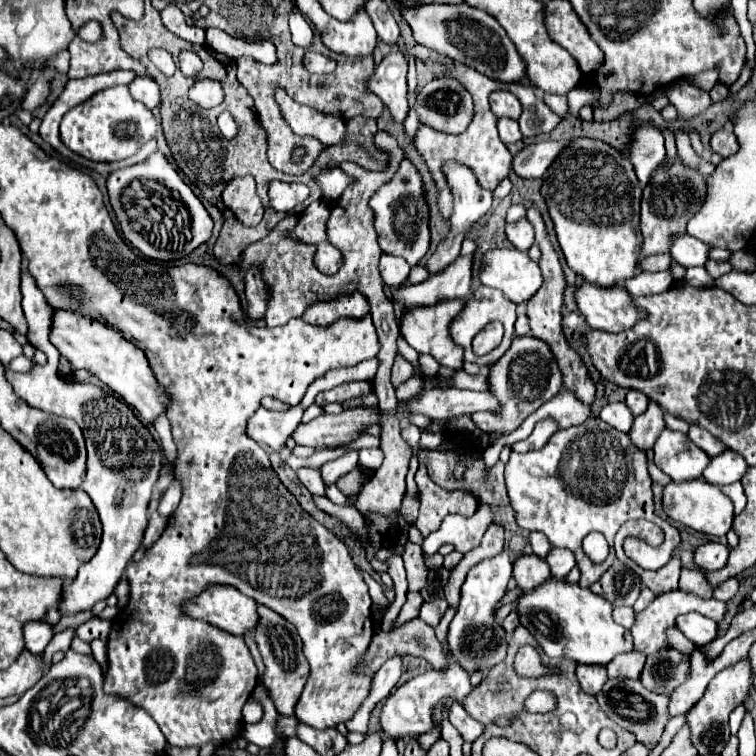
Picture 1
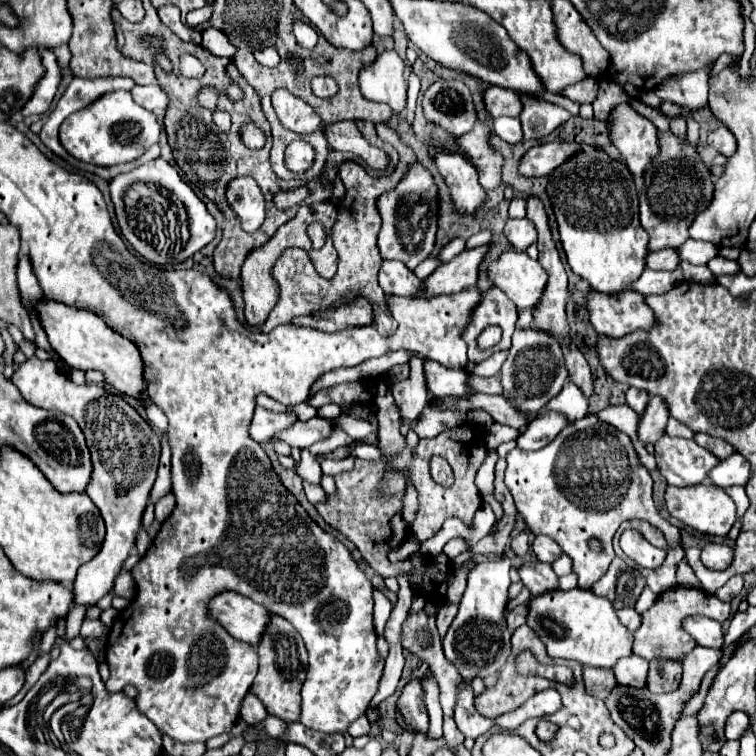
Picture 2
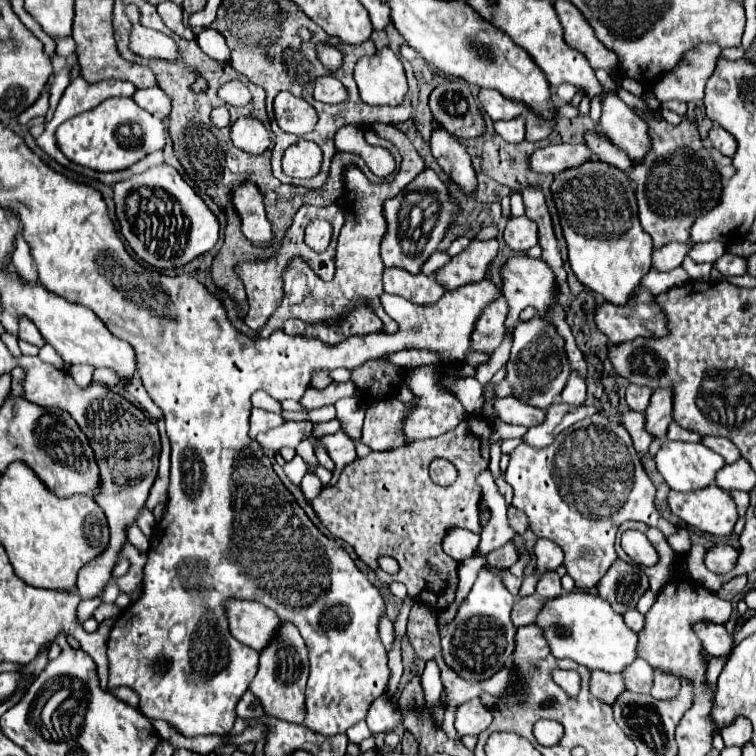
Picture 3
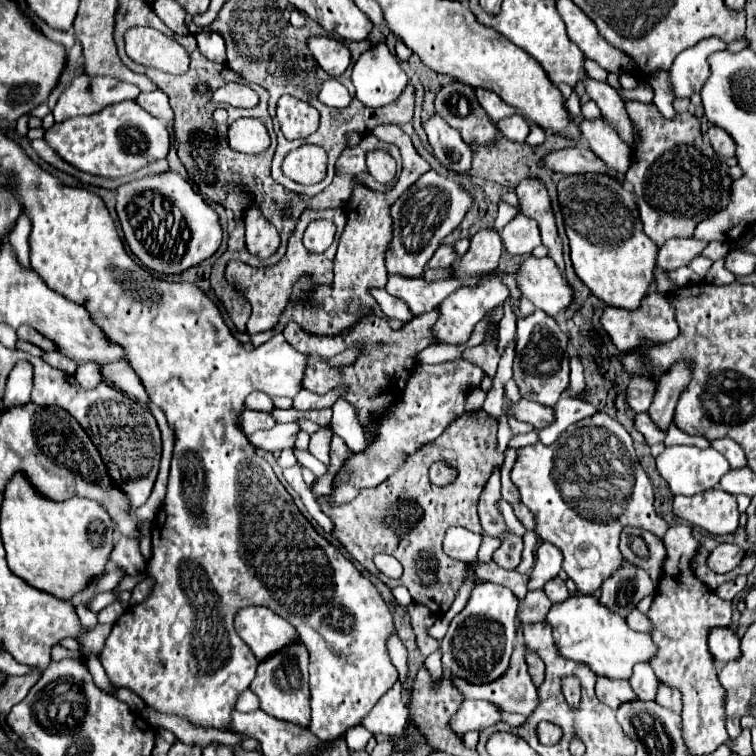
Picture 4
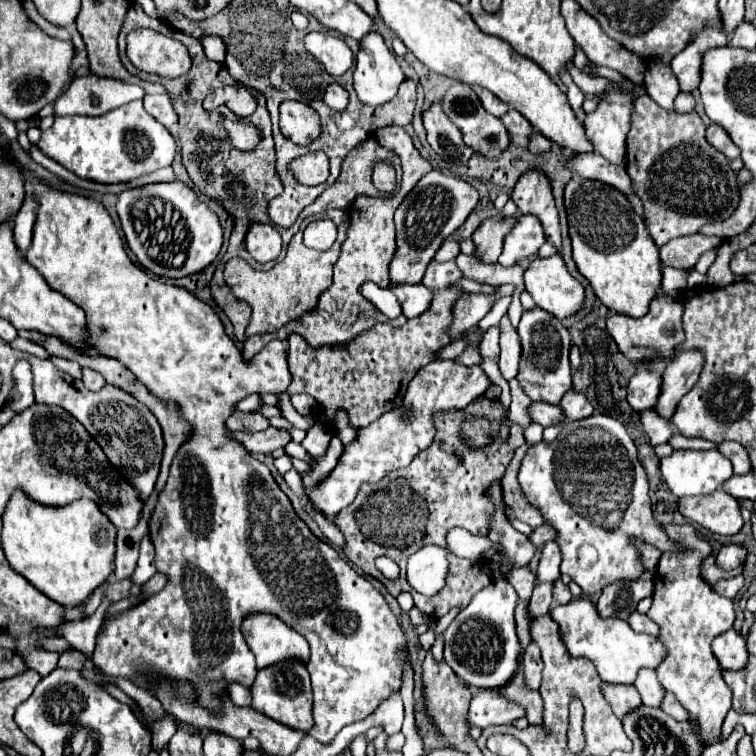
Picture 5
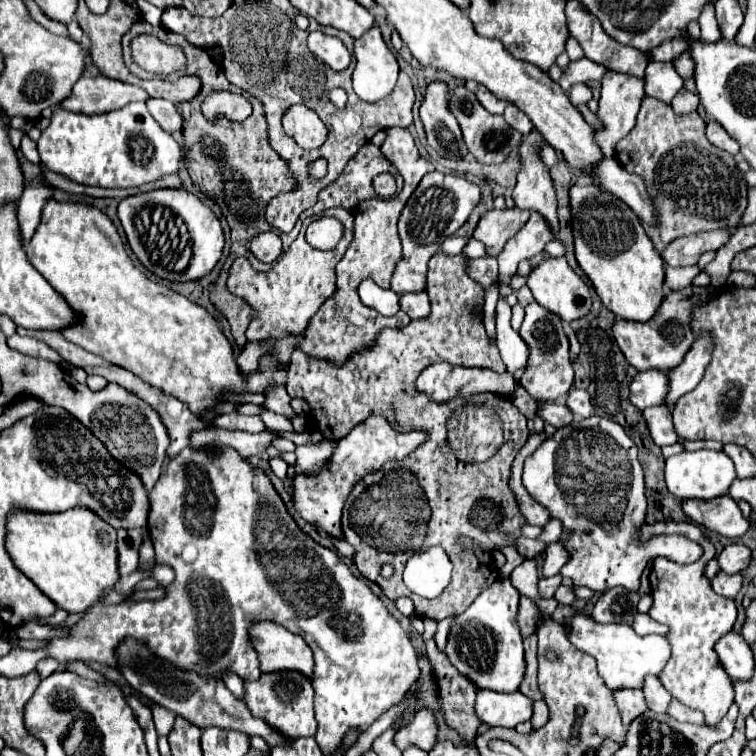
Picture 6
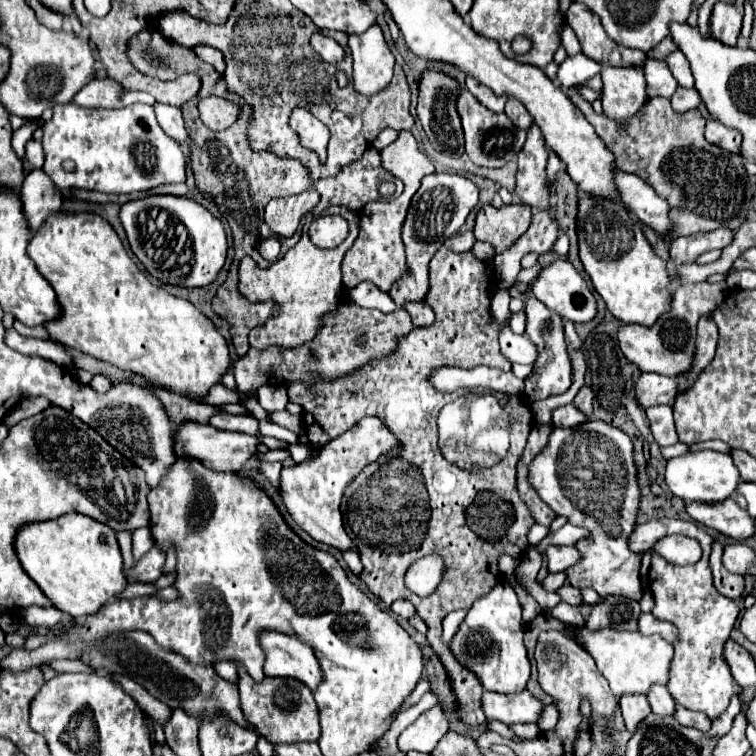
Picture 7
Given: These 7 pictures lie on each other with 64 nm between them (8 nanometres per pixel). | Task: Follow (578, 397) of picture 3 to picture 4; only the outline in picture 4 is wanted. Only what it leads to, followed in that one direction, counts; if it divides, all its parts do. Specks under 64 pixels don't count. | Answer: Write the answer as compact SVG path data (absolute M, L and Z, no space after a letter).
M572 352L572 356L570 356L570 388L568 388L568 392L574 394L574 398L578 398L582 390L584 390L584 368L582 368L582 362L576 356L576 352Z

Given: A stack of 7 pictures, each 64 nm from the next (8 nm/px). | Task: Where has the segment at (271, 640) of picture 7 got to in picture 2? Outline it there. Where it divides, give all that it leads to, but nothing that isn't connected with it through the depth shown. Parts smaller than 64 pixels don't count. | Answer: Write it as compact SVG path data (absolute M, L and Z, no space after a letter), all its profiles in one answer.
M234 592L218 594L210 602L212 618L220 620L222 626L240 642L258 646L266 626L270 624L270 612L258 602L244 598Z

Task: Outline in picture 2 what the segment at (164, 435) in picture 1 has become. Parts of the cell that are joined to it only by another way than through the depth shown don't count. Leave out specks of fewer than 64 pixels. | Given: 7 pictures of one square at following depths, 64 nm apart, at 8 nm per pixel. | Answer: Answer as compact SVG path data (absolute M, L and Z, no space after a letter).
M146 392L142 395L142 403L145 406L147 419L151 426L160 432L160 434L166 434L168 419L164 412L152 403Z

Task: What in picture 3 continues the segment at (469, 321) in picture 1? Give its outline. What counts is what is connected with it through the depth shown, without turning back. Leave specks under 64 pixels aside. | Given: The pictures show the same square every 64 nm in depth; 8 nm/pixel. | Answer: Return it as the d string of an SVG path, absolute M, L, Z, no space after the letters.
M498 298L498 302L492 302L480 316L474 328L472 336L472 350L482 350L492 354L502 338L504 338L504 320L508 314L508 304L504 298Z

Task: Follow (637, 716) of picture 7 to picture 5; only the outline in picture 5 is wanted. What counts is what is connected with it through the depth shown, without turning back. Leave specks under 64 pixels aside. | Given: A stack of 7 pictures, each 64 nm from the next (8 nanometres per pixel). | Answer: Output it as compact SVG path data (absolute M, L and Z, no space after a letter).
M602 686L602 692L606 694L606 700L610 702L614 714L624 720L626 714L630 714L632 710L642 706L640 694L634 686Z

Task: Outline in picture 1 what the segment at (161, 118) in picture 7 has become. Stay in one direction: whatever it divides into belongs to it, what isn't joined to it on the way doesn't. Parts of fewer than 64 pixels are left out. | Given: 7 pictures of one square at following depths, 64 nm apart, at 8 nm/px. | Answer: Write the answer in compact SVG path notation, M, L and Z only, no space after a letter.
M134 78L128 88L132 98L142 102L146 108L154 110L156 106L160 106L160 88L152 78Z

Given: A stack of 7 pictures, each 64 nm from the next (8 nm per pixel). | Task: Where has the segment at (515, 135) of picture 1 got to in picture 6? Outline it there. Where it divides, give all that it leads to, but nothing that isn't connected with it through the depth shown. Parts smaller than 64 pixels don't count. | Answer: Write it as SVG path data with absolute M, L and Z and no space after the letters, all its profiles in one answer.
M508 104L508 106L506 106L504 118L506 118L506 122L510 122L510 126L514 126L514 130L522 132L524 136L526 136L526 134L530 134L530 132L532 132L532 128L534 128L532 120L530 120L530 118L520 110L520 108L516 108L514 104Z

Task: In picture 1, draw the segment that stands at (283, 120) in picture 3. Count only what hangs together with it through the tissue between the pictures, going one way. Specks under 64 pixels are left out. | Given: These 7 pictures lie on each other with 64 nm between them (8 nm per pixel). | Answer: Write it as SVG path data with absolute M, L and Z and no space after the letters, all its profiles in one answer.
M284 90L276 92L276 102L280 100L281 111L290 128L298 136L314 136L324 146L336 146L346 142L346 124L334 116L324 116L310 106L294 102Z

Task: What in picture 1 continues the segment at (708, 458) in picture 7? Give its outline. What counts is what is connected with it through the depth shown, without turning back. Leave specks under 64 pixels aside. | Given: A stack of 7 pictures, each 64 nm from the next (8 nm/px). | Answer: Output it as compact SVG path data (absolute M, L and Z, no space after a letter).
M666 428L654 444L654 462L672 482L688 482L702 478L710 456L706 458L706 452L686 434Z

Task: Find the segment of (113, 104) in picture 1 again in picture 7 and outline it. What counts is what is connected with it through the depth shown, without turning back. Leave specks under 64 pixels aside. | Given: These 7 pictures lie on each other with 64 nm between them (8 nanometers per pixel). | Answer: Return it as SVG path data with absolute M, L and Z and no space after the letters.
M74 102L54 106L54 116L44 126L44 172L66 200L74 190L98 190L106 194L132 194L162 184L186 182L186 156L178 142L160 130L154 108L134 104L120 110L82 108Z

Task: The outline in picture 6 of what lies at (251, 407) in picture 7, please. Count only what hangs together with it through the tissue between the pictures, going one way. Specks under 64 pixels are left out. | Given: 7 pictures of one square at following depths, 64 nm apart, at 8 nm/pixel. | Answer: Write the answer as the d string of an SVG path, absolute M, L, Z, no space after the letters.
M262 412L260 414L260 418L262 418L262 422L266 424L266 428L272 428L272 430L286 430L286 432L294 432L294 428L292 428L292 424L284 418L284 416L278 416L278 414L274 414L274 412Z

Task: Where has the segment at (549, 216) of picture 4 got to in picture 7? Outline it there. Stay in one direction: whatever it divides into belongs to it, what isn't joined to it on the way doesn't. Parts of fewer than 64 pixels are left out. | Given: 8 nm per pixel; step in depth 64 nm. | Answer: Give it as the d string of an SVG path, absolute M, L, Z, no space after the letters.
M536 124L528 128L528 138L518 154L518 184L516 196L530 204L532 208L550 206L548 202L548 176L546 176L546 162L548 162L548 148L544 136Z

